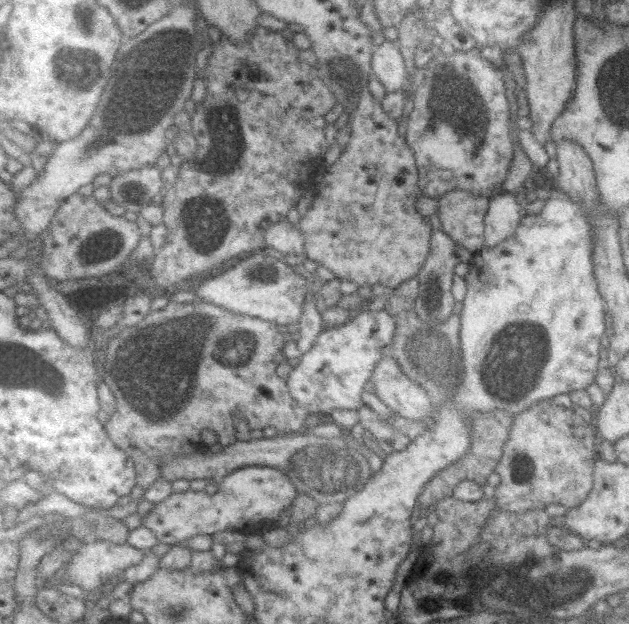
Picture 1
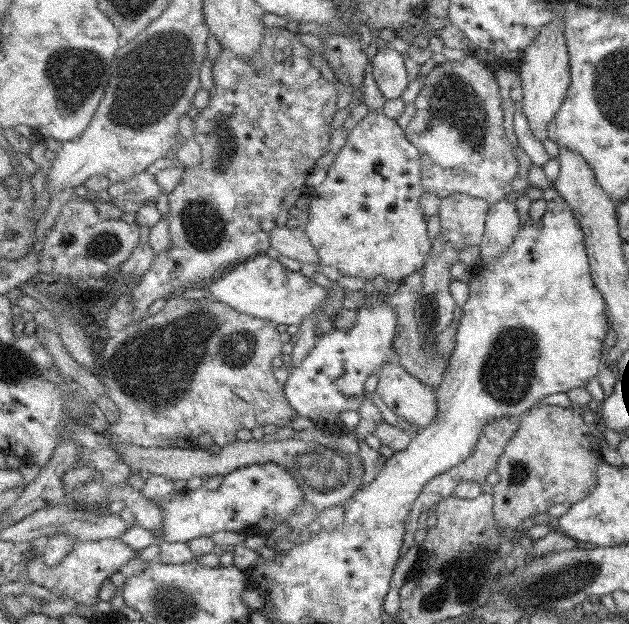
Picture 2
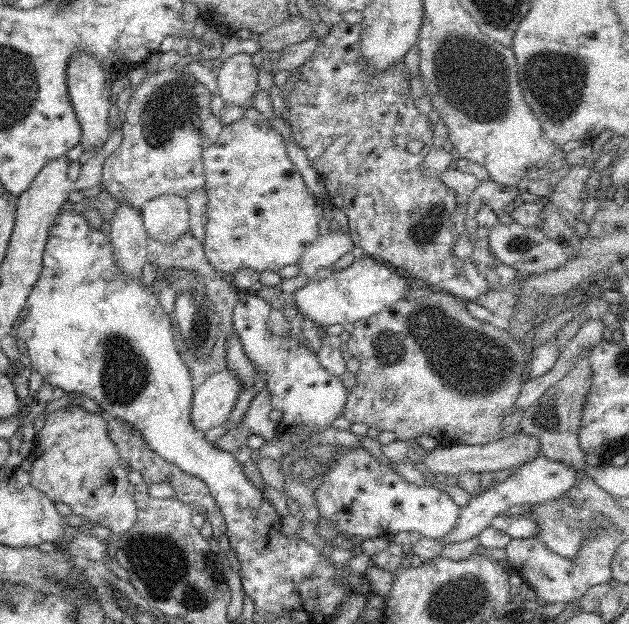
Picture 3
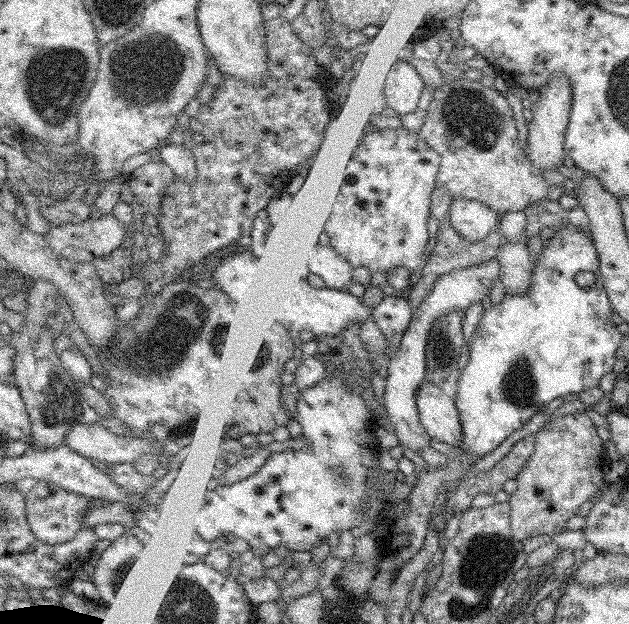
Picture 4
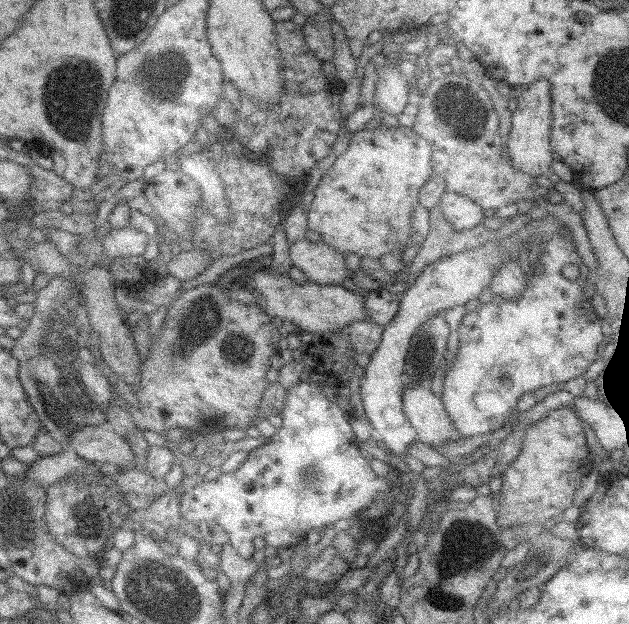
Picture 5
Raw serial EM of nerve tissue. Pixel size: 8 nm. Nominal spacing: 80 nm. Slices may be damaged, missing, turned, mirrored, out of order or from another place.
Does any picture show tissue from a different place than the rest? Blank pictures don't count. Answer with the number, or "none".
none

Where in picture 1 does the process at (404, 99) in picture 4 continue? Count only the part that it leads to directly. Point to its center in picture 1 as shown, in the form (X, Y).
(391, 69)

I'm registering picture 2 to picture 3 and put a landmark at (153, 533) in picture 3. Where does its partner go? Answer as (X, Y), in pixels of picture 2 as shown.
(475, 533)

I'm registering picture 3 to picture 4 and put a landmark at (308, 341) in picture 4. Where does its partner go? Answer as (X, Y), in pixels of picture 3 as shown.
(335, 334)

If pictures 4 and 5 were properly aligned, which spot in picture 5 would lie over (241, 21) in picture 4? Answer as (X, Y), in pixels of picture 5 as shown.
(249, 25)

